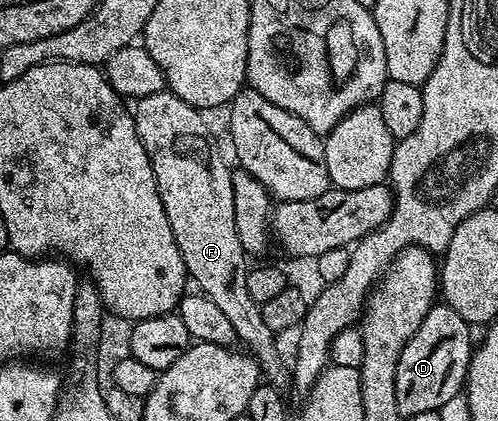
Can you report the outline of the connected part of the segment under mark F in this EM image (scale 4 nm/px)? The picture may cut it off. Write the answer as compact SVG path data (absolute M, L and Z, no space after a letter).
M169 89L161 91L160 93L152 93L148 97L137 100L133 104L132 114L134 117L134 124L136 125L136 133L140 137L140 141L144 145L144 149L148 153L148 161L152 165L152 173L156 177L156 185L158 186L158 192L160 193L160 201L164 205L164 213L168 217L168 225L172 225L172 237L176 237L176 245L180 249L180 257L184 257L184 265L186 266L186 274L192 280L199 292L210 298L210 300L217 305L220 310L223 311L224 317L228 317L228 321L232 321L232 329L236 329L238 334L238 343L249 354L253 355L260 364L261 374L264 376L265 382L269 386L274 387L277 391L285 392L292 383L292 371L286 363L282 360L282 355L278 352L278 343L276 340L276 332L272 329L268 329L268 325L264 325L264 317L262 316L261 306L252 301L252 296L248 294L248 277L246 276L248 270L248 256L244 245L240 241L240 233L236 233L236 205L234 204L234 177L231 168L226 168L226 163L220 156L214 152L214 147L205 139L206 135L206 123L202 120L203 112L199 108L188 105L188 101L184 101L180 97L176 97L169 91Z

